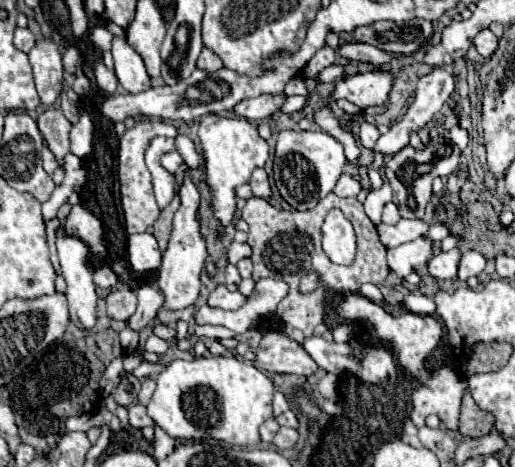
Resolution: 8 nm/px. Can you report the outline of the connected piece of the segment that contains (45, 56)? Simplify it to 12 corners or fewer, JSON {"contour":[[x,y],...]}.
{"contour":[[39,39],[29,51],[43,105],[61,91],[63,61],[53,39]]}

